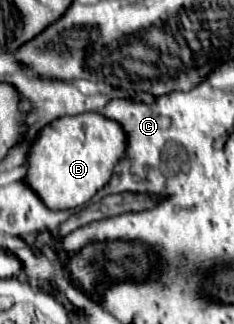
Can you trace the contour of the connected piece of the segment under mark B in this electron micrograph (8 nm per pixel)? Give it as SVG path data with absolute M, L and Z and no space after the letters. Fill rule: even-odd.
M100 113L64 115L38 133L30 147L22 181L48 209L74 209L88 203L90 197L110 181L112 167L118 163L122 149L126 149L126 139L116 121Z

